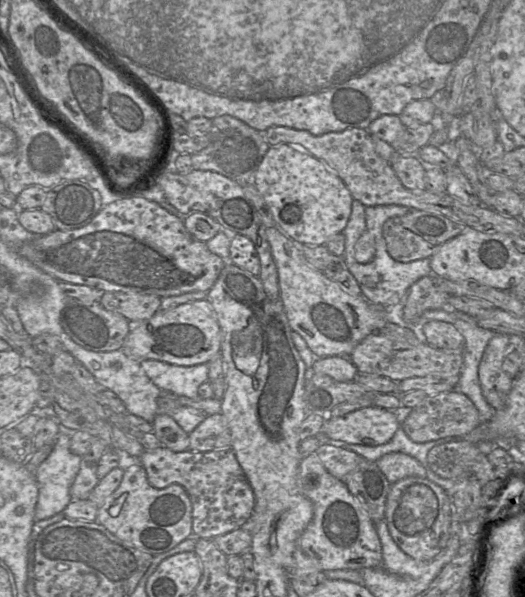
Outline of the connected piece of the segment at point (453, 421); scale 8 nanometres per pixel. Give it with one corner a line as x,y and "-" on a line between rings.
456,390
427,396
425,400
412,408
401,423
406,435
417,443
425,443
446,437
462,437
480,425
478,410
472,401

